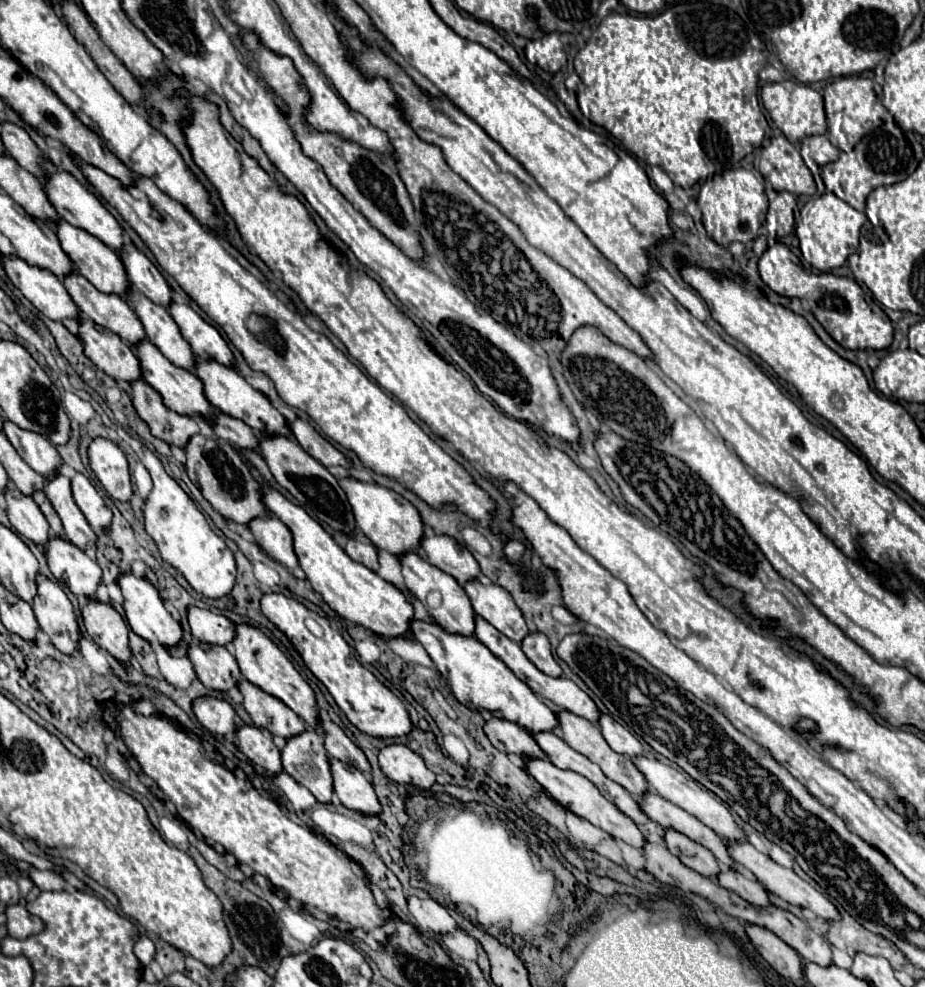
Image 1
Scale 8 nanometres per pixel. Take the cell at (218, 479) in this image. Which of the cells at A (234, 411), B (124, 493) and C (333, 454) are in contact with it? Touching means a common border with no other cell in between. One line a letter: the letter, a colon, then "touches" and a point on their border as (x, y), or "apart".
A: apart
B: apart
C: apart

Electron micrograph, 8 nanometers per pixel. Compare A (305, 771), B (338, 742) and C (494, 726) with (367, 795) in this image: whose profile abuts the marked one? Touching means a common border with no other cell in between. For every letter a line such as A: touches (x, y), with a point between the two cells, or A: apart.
A: touches (331, 777)
B: touches (348, 764)
C: apart

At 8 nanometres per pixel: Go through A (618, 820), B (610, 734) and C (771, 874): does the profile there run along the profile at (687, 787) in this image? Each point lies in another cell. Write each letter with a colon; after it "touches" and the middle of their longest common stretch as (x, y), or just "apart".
A: apart
B: touches (640, 755)
C: touches (737, 841)

